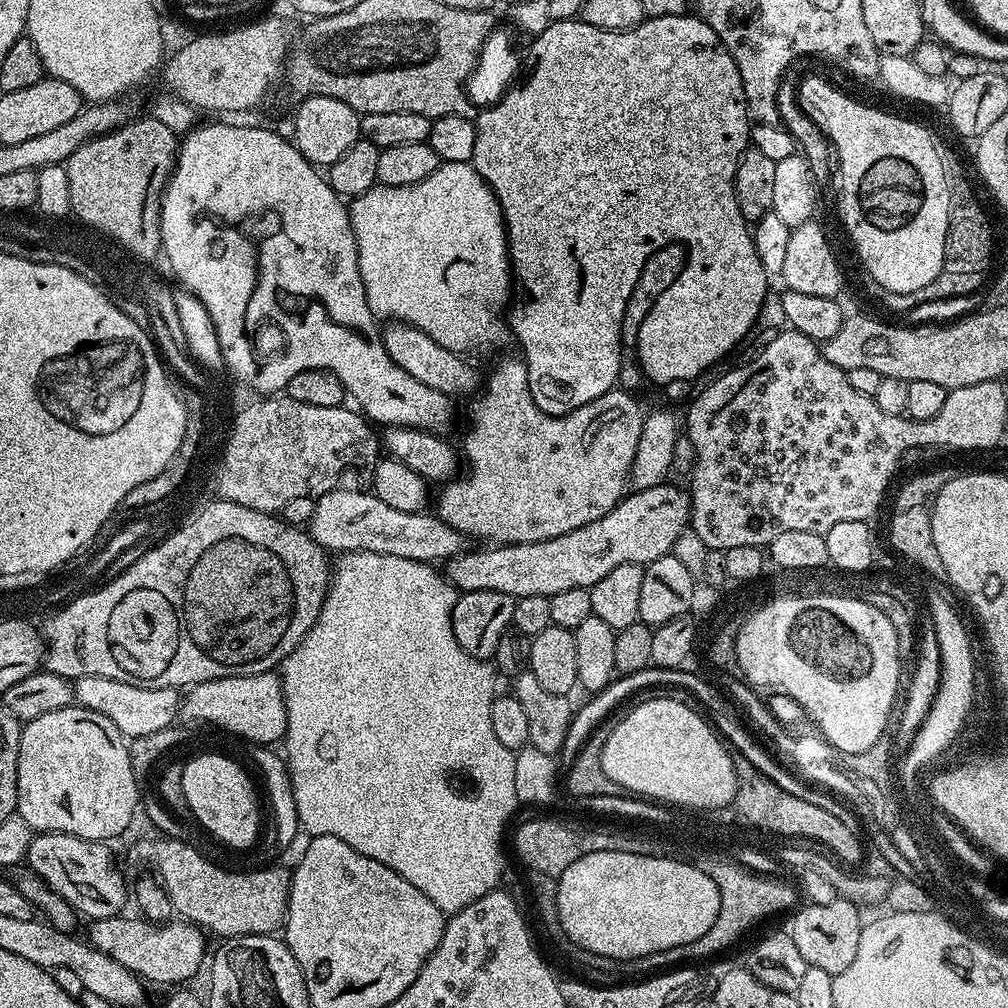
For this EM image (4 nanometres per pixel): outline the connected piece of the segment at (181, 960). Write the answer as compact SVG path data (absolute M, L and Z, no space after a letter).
M121 914L91 921L87 925L89 927L88 933L86 933L88 943L94 945L98 950L102 950L102 954L114 958L114 962L126 966L126 970L130 970L135 976L140 977L141 981L147 982L149 985L152 983L180 986L183 985L180 984L183 980L190 979L199 970L200 963L204 960L204 939L206 939L206 936L195 924L190 924L183 918L173 918L159 925L143 918L127 920L126 917L127 915Z

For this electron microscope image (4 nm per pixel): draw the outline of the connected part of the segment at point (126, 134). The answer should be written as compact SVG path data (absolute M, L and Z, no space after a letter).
M144 114L141 120L129 119L120 127L96 136L90 142L78 146L74 154L67 160L69 175L72 183L72 199L75 200L76 211L84 220L108 229L113 236L119 236L137 255L152 256L156 252L157 239L160 234L156 231L157 197L160 197L161 185L167 185L172 177L172 170L176 167L178 151L177 133L170 130L170 126L162 126L150 114Z

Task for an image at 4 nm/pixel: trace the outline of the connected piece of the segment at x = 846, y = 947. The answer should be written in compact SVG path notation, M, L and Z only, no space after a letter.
M837 898L826 906L805 903L803 907L795 909L796 917L792 920L792 928L790 927L794 946L798 946L798 954L806 958L810 968L826 970L826 974L832 977L842 974L842 970L846 970L846 966L854 962L854 954L858 954L861 909L843 898Z

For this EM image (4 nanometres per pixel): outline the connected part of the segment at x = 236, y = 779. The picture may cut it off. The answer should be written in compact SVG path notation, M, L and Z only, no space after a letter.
M204 752L193 760L188 760L184 768L179 769L182 794L186 794L188 812L196 815L196 820L216 840L229 844L232 848L248 848L260 832L260 800L256 797L256 788L248 777L248 772L236 760L223 756L220 752Z

